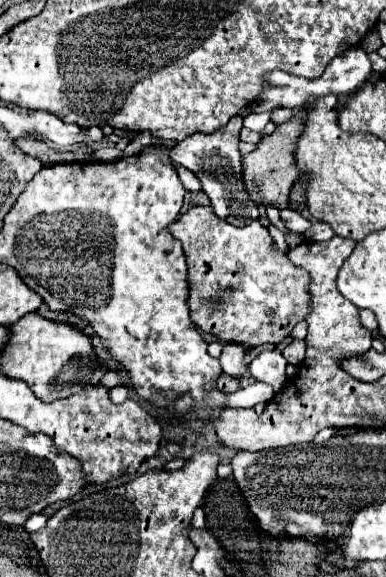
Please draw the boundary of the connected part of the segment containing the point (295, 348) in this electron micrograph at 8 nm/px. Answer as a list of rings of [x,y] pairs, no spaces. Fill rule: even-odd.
[[[295,339],[293,343],[289,343],[289,345],[283,349],[283,355],[285,355],[287,363],[291,363],[291,365],[301,365],[303,359],[305,359],[305,351],[307,351],[305,341]]]

